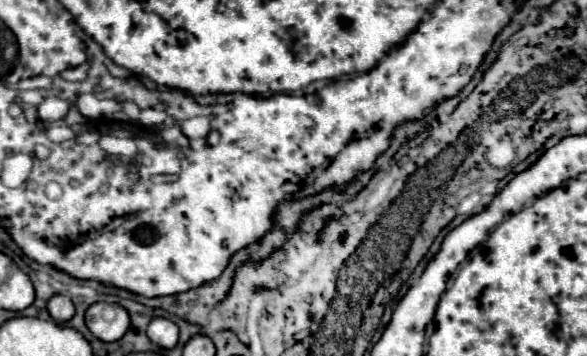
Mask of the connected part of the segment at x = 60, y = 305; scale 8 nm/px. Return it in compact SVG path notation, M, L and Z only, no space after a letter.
M54 295L50 301L48 301L48 313L50 317L56 321L56 323L66 323L72 319L74 315L74 305L68 297L64 295Z

